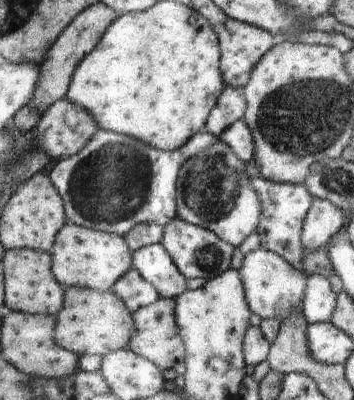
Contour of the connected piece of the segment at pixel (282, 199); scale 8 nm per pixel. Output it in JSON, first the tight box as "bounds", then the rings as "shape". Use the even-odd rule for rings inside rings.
{"bounds":[249,174,315,272],"shape":[[[249,174],[251,186],[258,196],[261,207],[261,218],[255,231],[258,233],[261,241],[261,247],[268,251],[274,251],[275,254],[286,259],[296,271],[305,272],[304,258],[305,254],[302,246],[303,223],[311,210],[315,199],[302,184],[295,183],[276,183],[270,180]]]}

